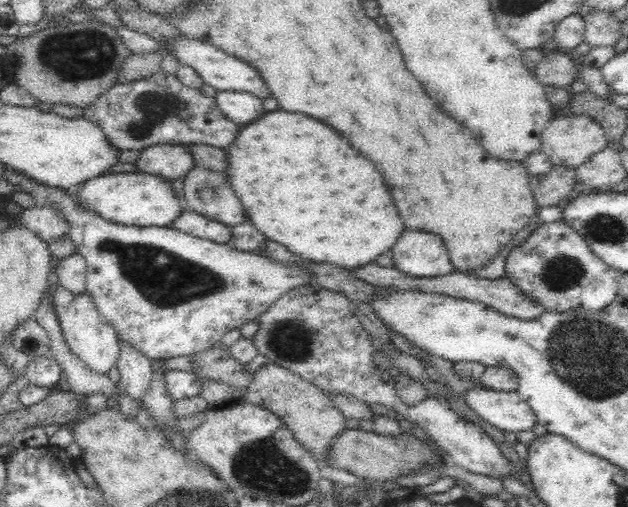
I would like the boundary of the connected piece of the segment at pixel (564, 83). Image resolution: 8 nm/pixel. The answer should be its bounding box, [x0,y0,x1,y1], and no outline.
[533,51,578,89]

